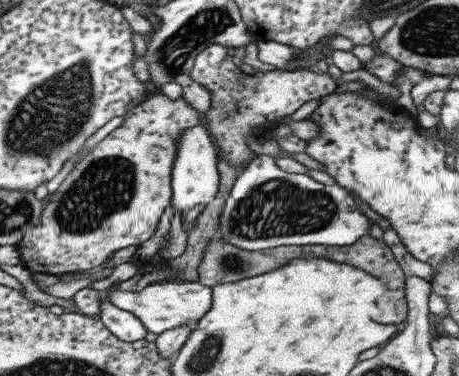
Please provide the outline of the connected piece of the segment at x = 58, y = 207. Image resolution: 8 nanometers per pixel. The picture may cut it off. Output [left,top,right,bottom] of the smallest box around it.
[19,92,202,275]

